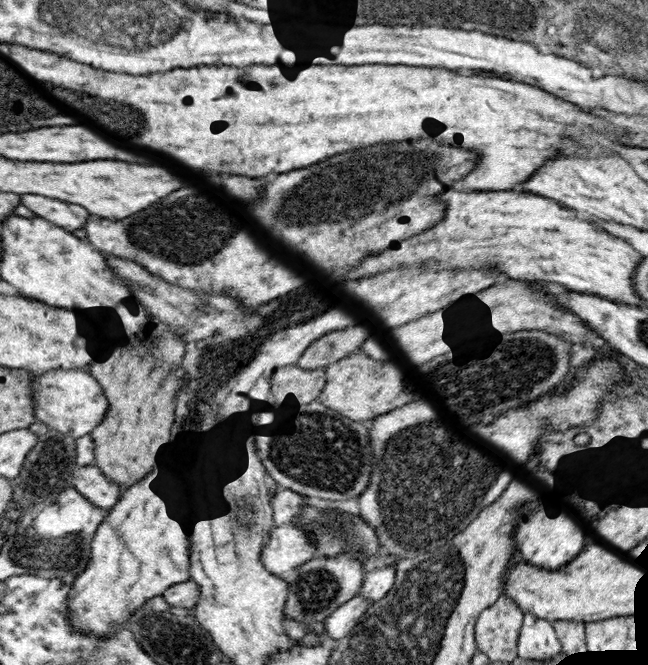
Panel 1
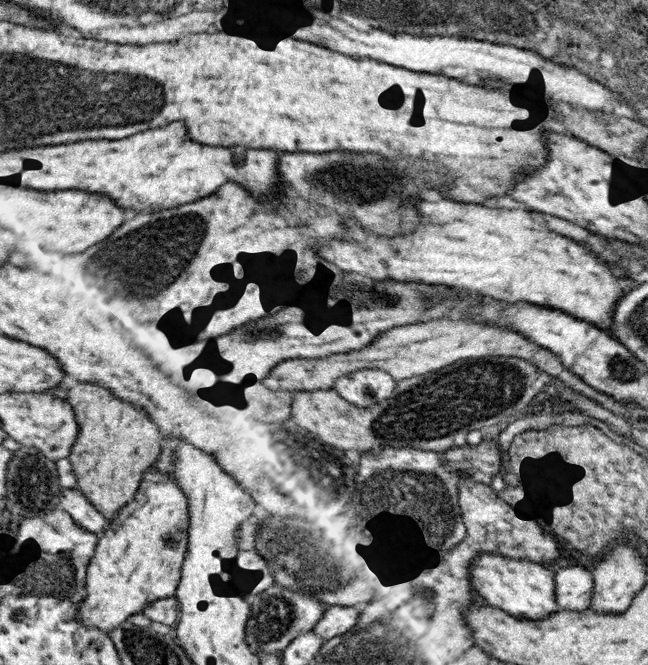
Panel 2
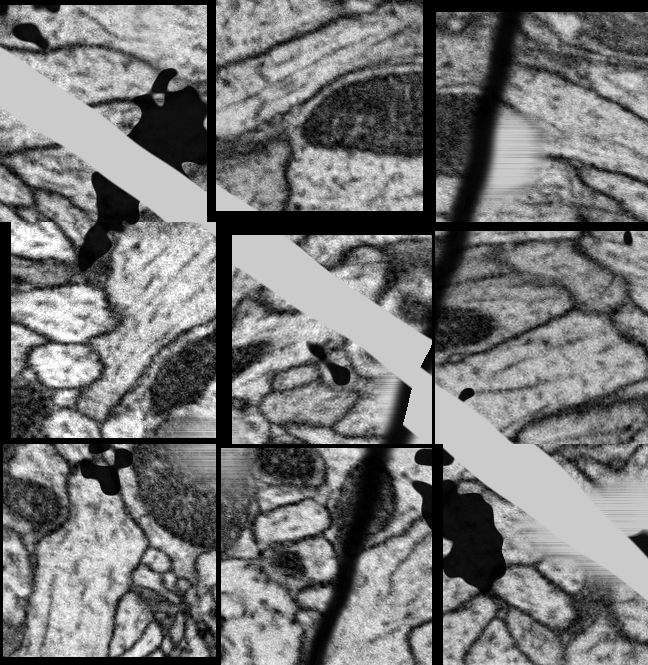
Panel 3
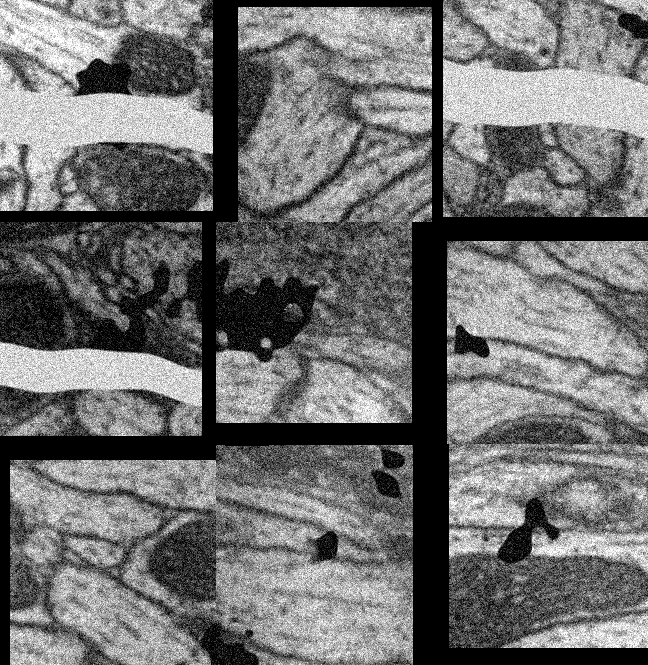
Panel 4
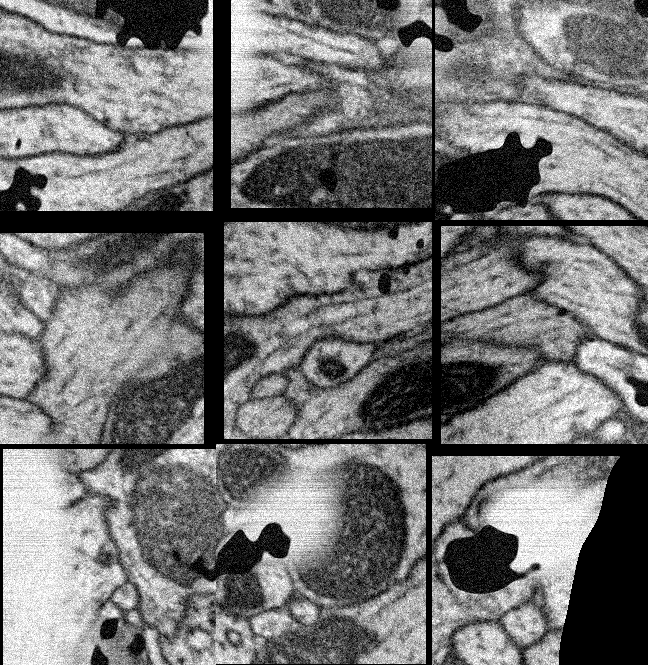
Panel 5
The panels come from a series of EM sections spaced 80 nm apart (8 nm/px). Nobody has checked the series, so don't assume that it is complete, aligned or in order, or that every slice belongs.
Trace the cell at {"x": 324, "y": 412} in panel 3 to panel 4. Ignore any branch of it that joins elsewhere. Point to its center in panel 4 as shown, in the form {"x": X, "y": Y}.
{"x": 104, "y": 12}

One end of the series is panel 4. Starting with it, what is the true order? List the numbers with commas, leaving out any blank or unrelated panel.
4, 2, 1, 5, 3

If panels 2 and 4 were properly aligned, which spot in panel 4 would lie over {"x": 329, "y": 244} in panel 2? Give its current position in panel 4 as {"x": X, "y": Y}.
{"x": 401, "y": 65}

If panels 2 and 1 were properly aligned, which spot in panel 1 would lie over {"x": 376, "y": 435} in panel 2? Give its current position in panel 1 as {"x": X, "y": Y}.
{"x": 402, "y": 395}

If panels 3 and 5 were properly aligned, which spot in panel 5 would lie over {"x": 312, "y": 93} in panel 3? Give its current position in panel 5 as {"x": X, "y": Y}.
{"x": 259, "y": 153}

